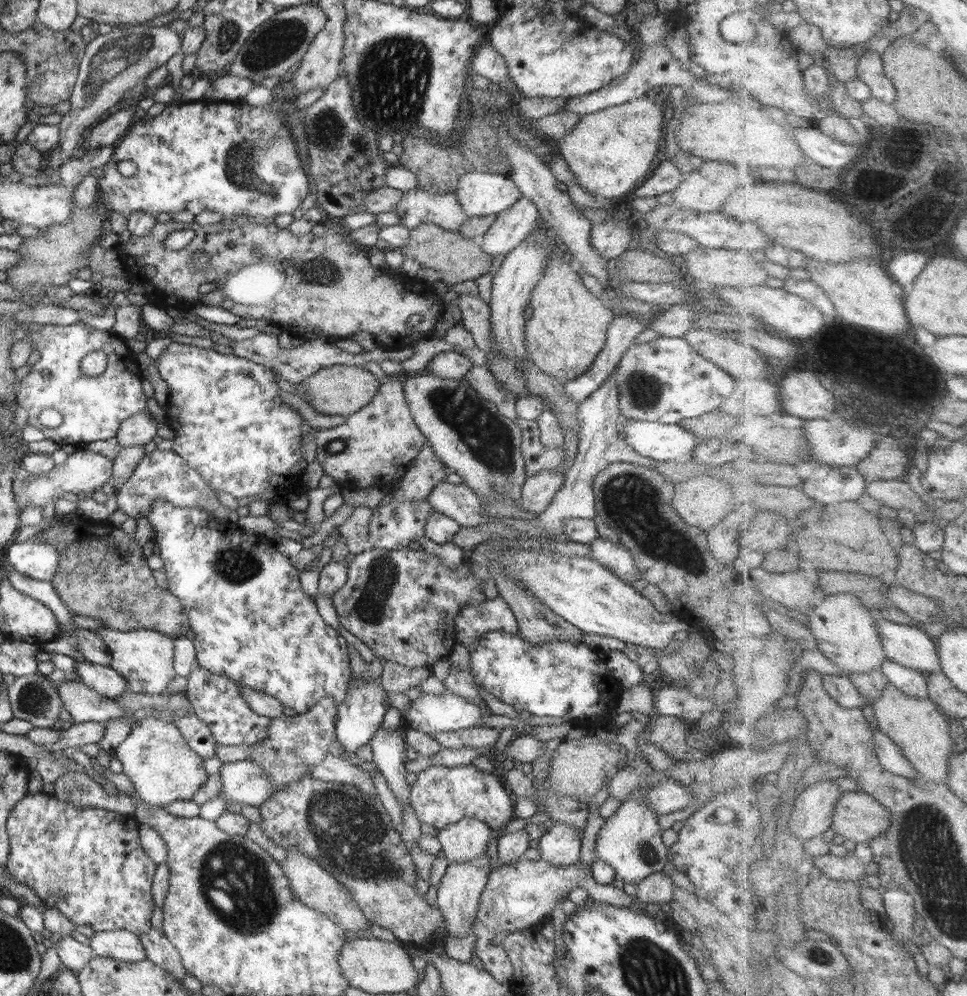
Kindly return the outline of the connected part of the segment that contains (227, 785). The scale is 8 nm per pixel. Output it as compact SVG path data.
M251 760L224 763L220 767L221 792L200 805L199 817L215 822L227 811L227 804L234 802L259 807L274 792L265 772Z

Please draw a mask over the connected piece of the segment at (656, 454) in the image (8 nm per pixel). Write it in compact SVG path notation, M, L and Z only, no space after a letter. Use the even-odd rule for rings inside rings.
M633 420L624 424L624 443L634 452L652 460L678 460L690 456L701 443L679 425Z

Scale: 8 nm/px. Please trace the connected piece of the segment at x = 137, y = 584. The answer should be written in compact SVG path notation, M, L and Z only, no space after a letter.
M73 513L62 516L62 522L60 526L50 524L42 538L58 553L59 567L51 583L70 612L101 620L106 628L120 632L143 628L172 638L186 635L191 629L186 609L177 596L156 583L142 555L144 546L153 541L152 525L146 517L137 519L133 534Z

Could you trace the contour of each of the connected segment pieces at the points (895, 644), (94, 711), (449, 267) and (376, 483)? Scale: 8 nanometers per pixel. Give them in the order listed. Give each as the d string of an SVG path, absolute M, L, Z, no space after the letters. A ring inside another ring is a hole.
M881 615L877 623L890 659L926 674L942 671L939 643L924 628L897 623Z
M81 681L60 682L56 690L63 707L71 714L72 723L105 723L125 717L130 712L118 705L114 699L99 695Z
M432 223L419 224L409 234L409 241L400 248L404 258L414 258L421 266L441 272L445 284L475 280L490 271L493 257L476 245L473 238L466 238L457 231L444 230Z
M388 375L381 380L376 396L370 404L359 409L358 412L349 415L346 422L334 428L319 428L309 432L316 443L316 460L320 463L324 473L332 476L338 484L346 482L350 484L350 490L356 488L376 487L384 489L384 486L391 488L396 482L402 480L403 472L408 463L414 461L422 446L426 444L426 438L421 434L418 426L414 423L410 409L406 405L406 395L403 391L403 377Z

